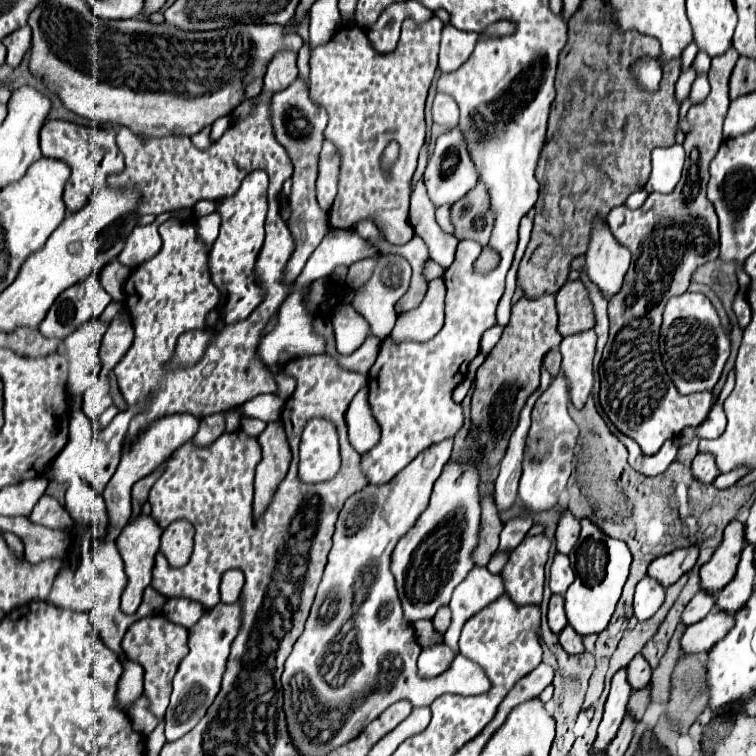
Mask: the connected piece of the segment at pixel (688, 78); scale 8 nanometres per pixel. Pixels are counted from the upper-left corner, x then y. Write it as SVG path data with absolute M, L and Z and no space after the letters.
M688 68L688 70L684 70L684 72L680 74L678 84L676 84L676 94L678 94L678 100L680 100L680 102L690 94L690 86L692 86L694 78L696 78L694 68Z

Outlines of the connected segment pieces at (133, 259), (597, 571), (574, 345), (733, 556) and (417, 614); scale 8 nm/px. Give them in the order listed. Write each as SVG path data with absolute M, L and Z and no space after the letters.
M177 210L165 212L158 216L158 220L152 226L136 226L134 232L128 236L124 249L117 257L119 262L133 268L152 258L162 245L158 226L176 214Z
M582 520L580 544L578 544L578 548L572 550L569 558L573 566L576 563L574 566L576 578L564 596L568 622L580 636L600 634L608 626L608 622L614 614L614 608L620 600L624 582L628 578L628 568L632 562L630 550L622 540L608 538L590 520Z
M594 330L578 332L576 336L568 336L560 344L562 352L562 372L568 376L572 384L572 404L574 408L584 408L592 384L594 384L594 374L592 374L592 358L594 358L594 346L596 346L596 334Z
M734 520L724 530L724 540L710 558L700 568L700 588L704 592L720 592L736 574L736 566L740 562L740 552L744 548L744 526Z
M448 460L434 484L430 504L402 536L392 554L392 574L408 622L432 620L440 606L450 604L454 588L474 568L472 552L480 532L480 470L462 460Z

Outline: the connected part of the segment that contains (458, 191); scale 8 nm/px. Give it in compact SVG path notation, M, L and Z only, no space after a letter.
M452 128L446 134L438 136L436 140L436 148L434 154L428 160L426 172L424 172L424 184L428 188L428 196L434 202L434 206L442 206L442 204L454 204L456 200L460 200L468 190L472 190L478 182L478 172L476 166L470 158L468 152L468 144L460 132L460 128Z

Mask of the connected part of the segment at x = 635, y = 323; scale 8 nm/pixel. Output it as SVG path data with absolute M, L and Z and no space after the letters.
M730 48L728 52L714 56L712 58L712 68L708 72L710 78L710 94L702 104L696 104L688 110L688 120L692 122L694 130L686 136L684 140L684 150L690 154L690 158L684 164L682 180L678 182L676 190L672 194L650 194L648 200L644 202L642 208L630 210L626 206L614 208L608 214L608 228L612 236L624 244L632 254L632 268L628 270L628 276L624 278L624 288L612 296L608 302L608 314L610 314L610 338L602 354L600 362L600 406L604 408L606 416L612 420L612 424L626 436L630 436L640 450L646 456L652 456L660 450L660 446L670 440L678 438L680 432L688 426L698 426L706 420L710 408L712 408L712 392L698 392L692 396L680 396L676 386L672 384L670 376L666 374L662 360L660 360L660 350L658 350L658 340L660 340L660 326L662 326L662 312L666 302L676 296L684 294L690 284L690 276L694 270L708 262L718 258L718 216L712 208L712 204L706 198L706 184L708 184L708 166L710 160L716 156L720 144L722 144L722 122L730 104L728 98L728 80L730 74L736 66L738 52Z

